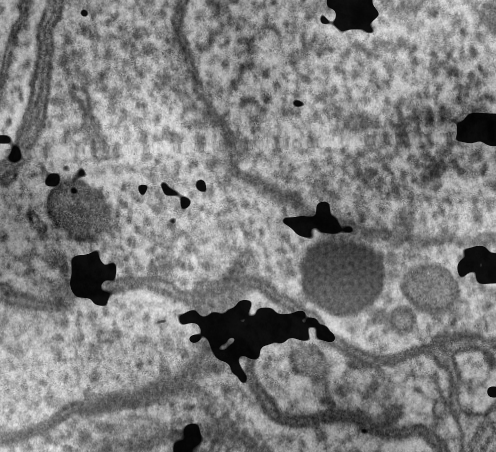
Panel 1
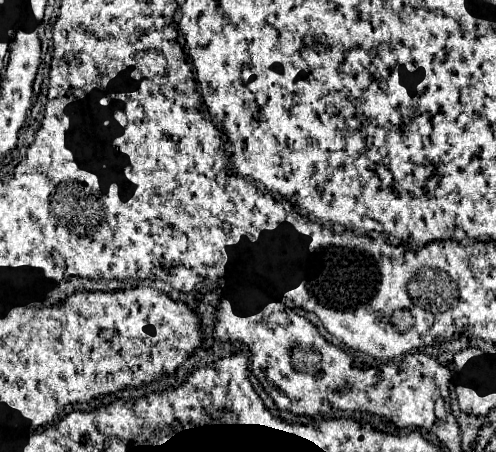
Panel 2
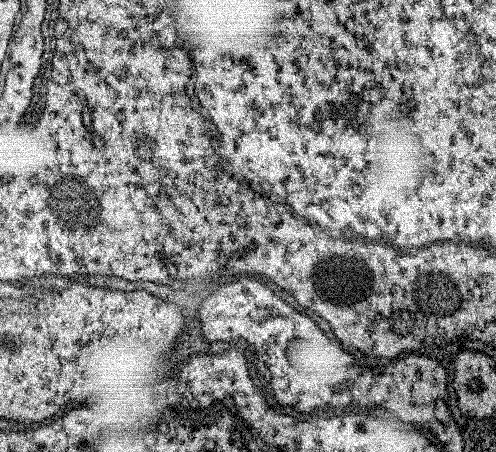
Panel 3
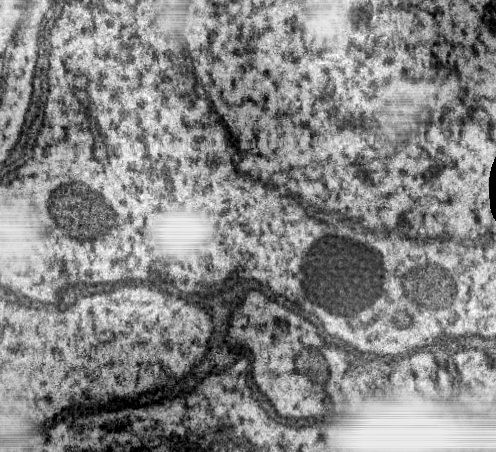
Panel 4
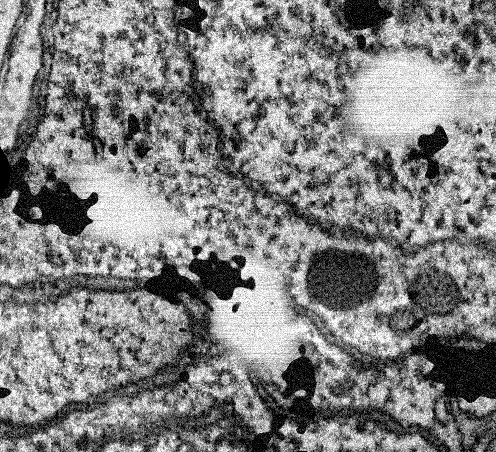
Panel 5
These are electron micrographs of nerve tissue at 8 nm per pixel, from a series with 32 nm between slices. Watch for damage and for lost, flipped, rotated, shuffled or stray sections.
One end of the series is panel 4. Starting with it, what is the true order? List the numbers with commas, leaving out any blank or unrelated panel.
4, 1, 2, 5, 3

